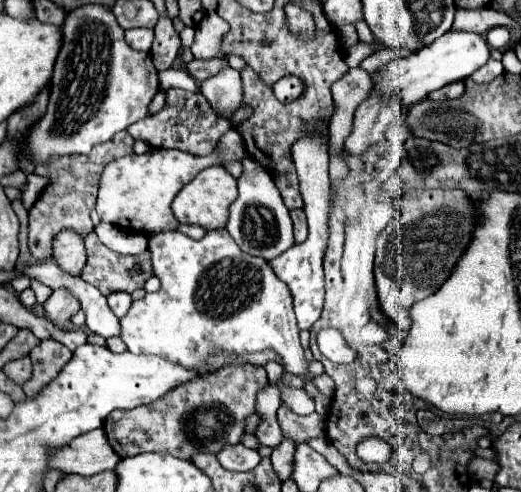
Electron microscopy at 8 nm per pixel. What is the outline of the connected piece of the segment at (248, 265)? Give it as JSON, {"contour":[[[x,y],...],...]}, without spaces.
{"contour":[[[211,229],[211,233],[207,233],[201,241],[193,241],[179,231],[163,231],[149,239],[149,253],[153,261],[153,273],[159,277],[161,289],[155,293],[145,293],[145,297],[133,301],[129,313],[121,319],[121,339],[131,353],[159,355],[191,369],[199,367],[199,363],[207,363],[207,359],[217,351],[241,355],[269,349],[279,355],[285,373],[305,379],[303,389],[315,401],[317,413],[327,415],[331,397],[323,395],[315,387],[313,379],[309,379],[309,361],[305,359],[305,349],[299,341],[293,295],[289,287],[275,275],[275,271],[271,271],[269,261],[241,251],[225,229]]]}

